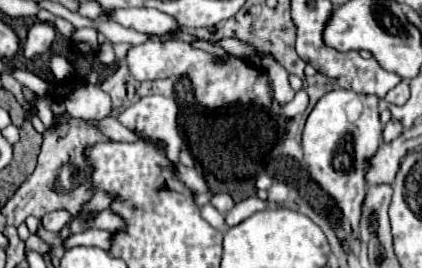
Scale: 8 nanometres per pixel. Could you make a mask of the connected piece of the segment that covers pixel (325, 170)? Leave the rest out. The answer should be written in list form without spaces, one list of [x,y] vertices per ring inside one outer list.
[[[332,90],[324,94],[312,108],[302,136],[304,160],[312,178],[338,202],[344,216],[358,236],[360,210],[366,194],[366,172],[370,168],[370,158],[376,154],[382,140],[382,122],[378,118],[376,96],[356,94],[352,90]]]

